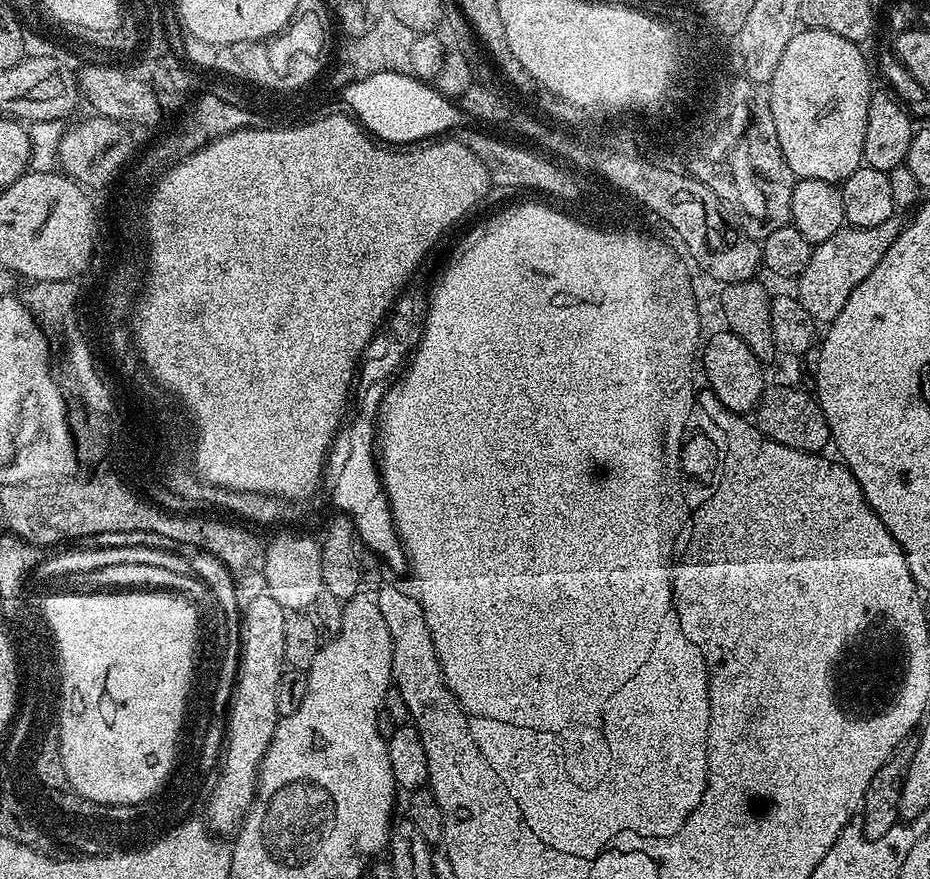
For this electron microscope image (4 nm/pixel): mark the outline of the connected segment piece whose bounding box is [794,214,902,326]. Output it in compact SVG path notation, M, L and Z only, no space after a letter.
M894 214L889 220L882 222L882 226L845 226L838 234L834 234L834 238L826 238L826 242L815 245L806 270L794 280L794 295L798 302L802 302L802 310L806 310L806 314L810 314L817 325L831 324L834 318L838 318L842 306L846 306L846 298L850 298L858 285L870 278L870 270L874 270L874 266L882 262L886 250L894 246L901 227L902 220L899 220L899 215Z

